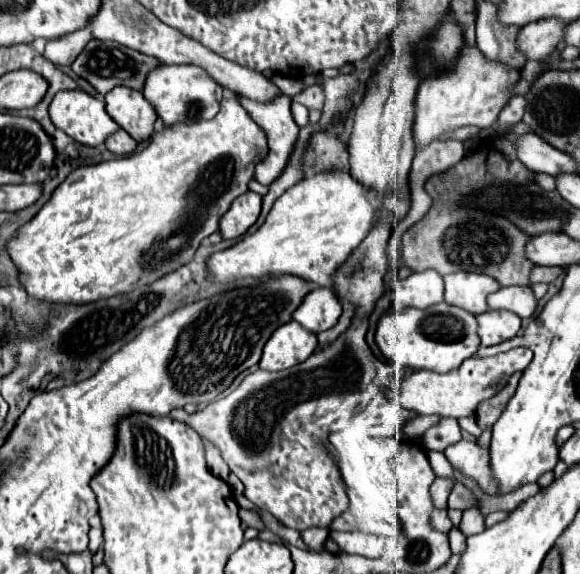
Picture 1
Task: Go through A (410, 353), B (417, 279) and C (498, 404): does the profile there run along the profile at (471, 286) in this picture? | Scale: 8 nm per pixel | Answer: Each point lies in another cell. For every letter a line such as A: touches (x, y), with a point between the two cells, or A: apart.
A: touches (460, 307)
B: touches (443, 288)
C: apart

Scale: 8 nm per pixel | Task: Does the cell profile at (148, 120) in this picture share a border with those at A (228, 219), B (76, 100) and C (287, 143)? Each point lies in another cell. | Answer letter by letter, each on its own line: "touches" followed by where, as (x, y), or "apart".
A: apart
B: touches (110, 115)
C: apart

